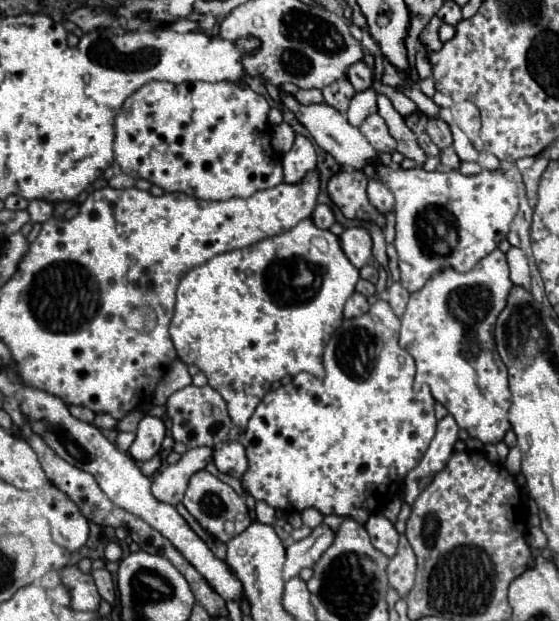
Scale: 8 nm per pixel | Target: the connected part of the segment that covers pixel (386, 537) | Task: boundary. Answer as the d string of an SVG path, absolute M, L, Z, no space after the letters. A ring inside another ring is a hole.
M381 513L377 515L371 515L367 525L365 525L369 537L371 537L371 543L377 551L381 551L383 555L387 557L393 557L397 553L397 543L399 543L399 533L395 531L393 523L387 521Z

